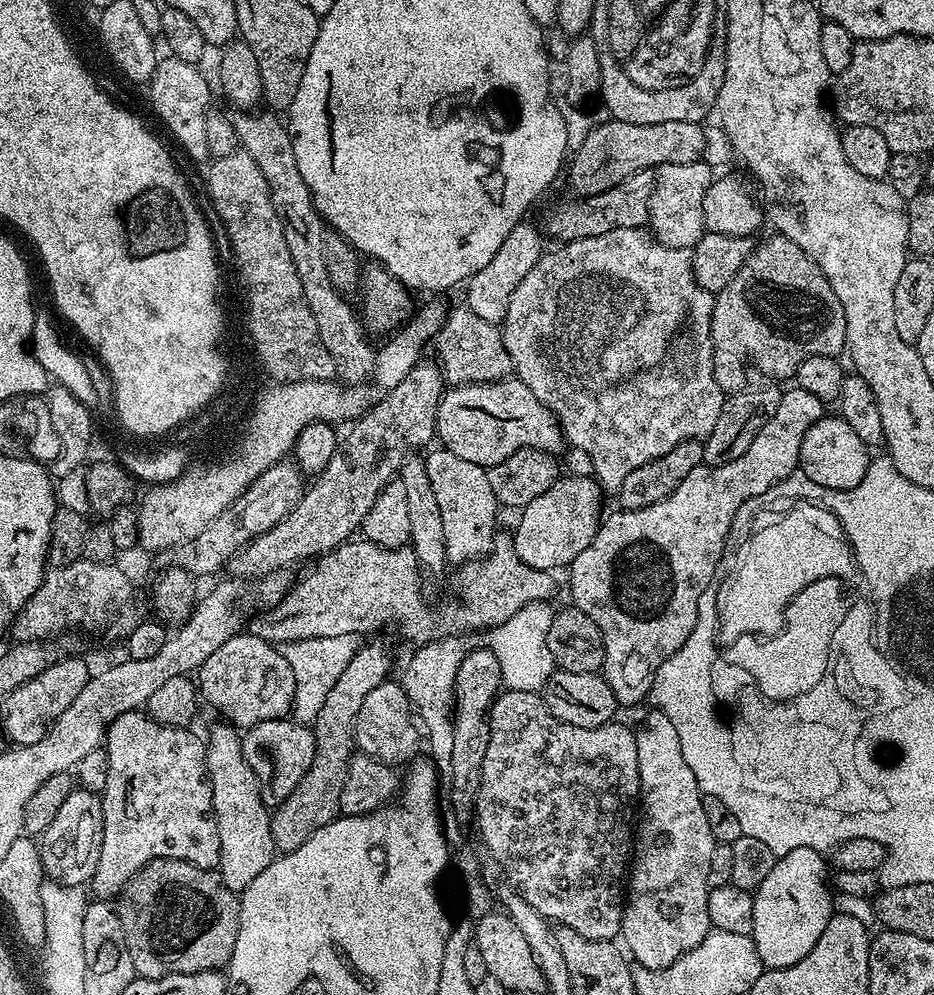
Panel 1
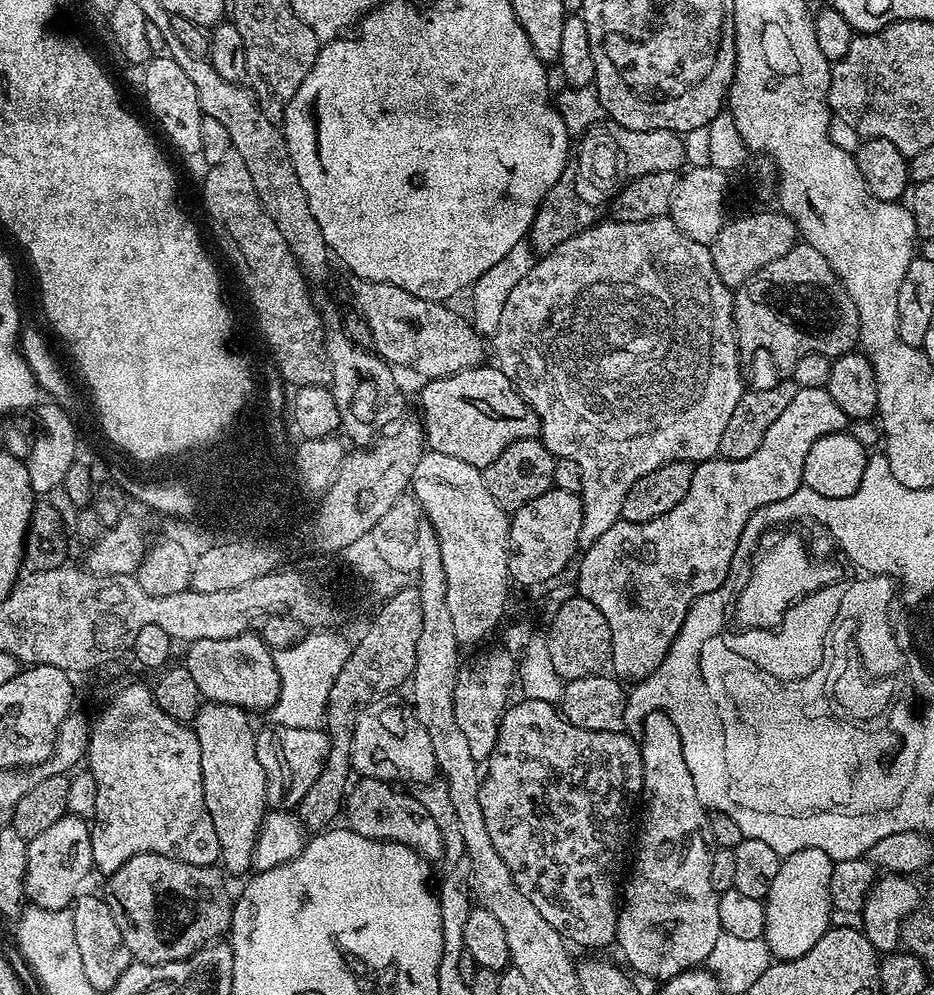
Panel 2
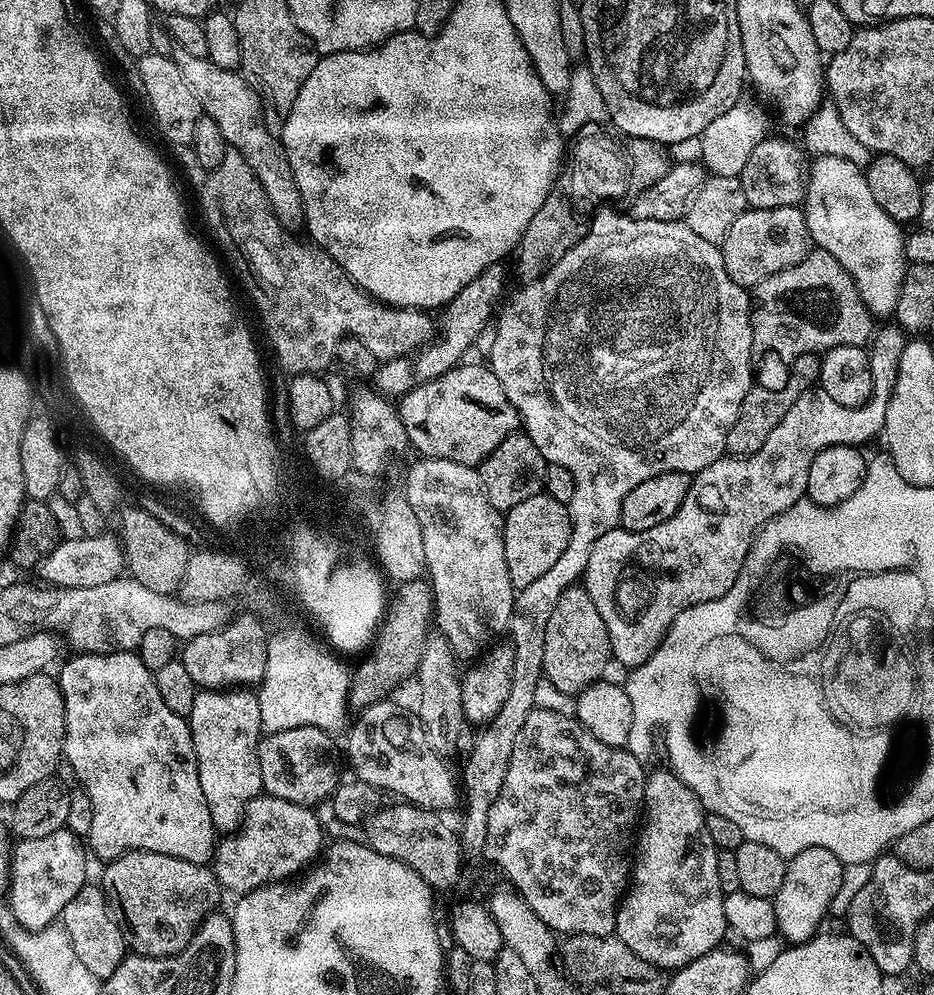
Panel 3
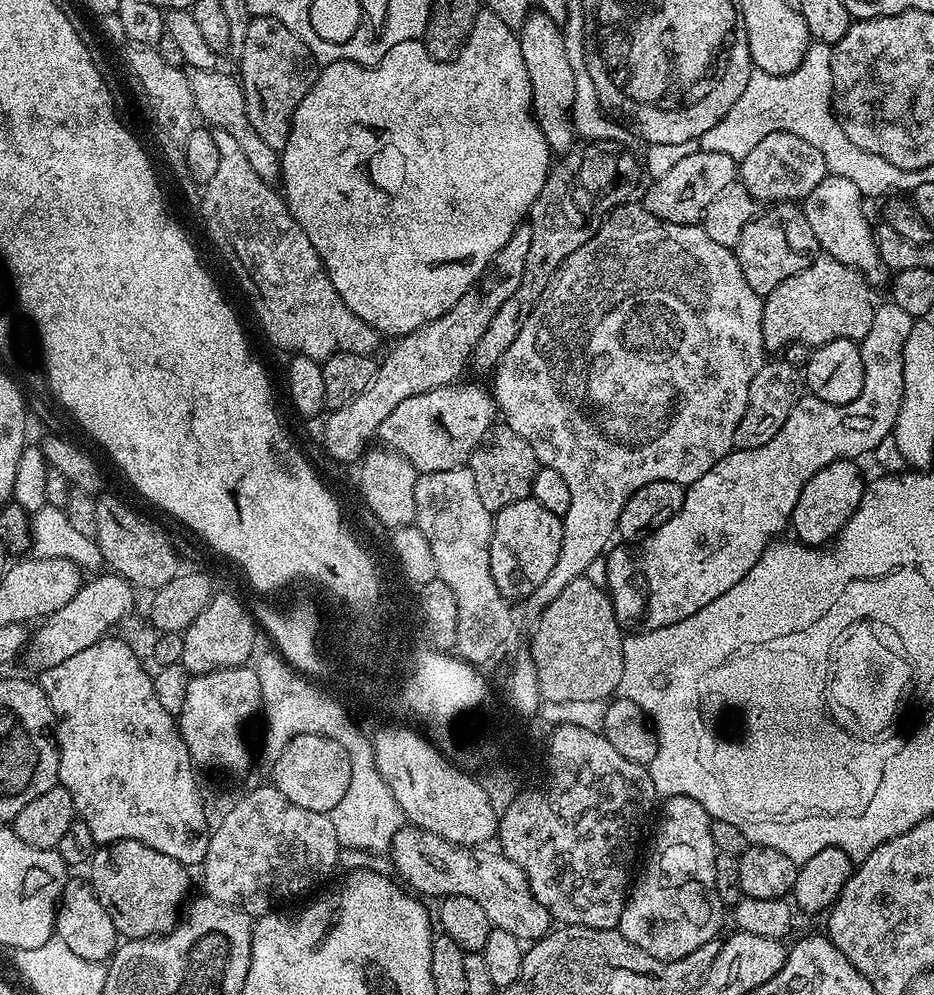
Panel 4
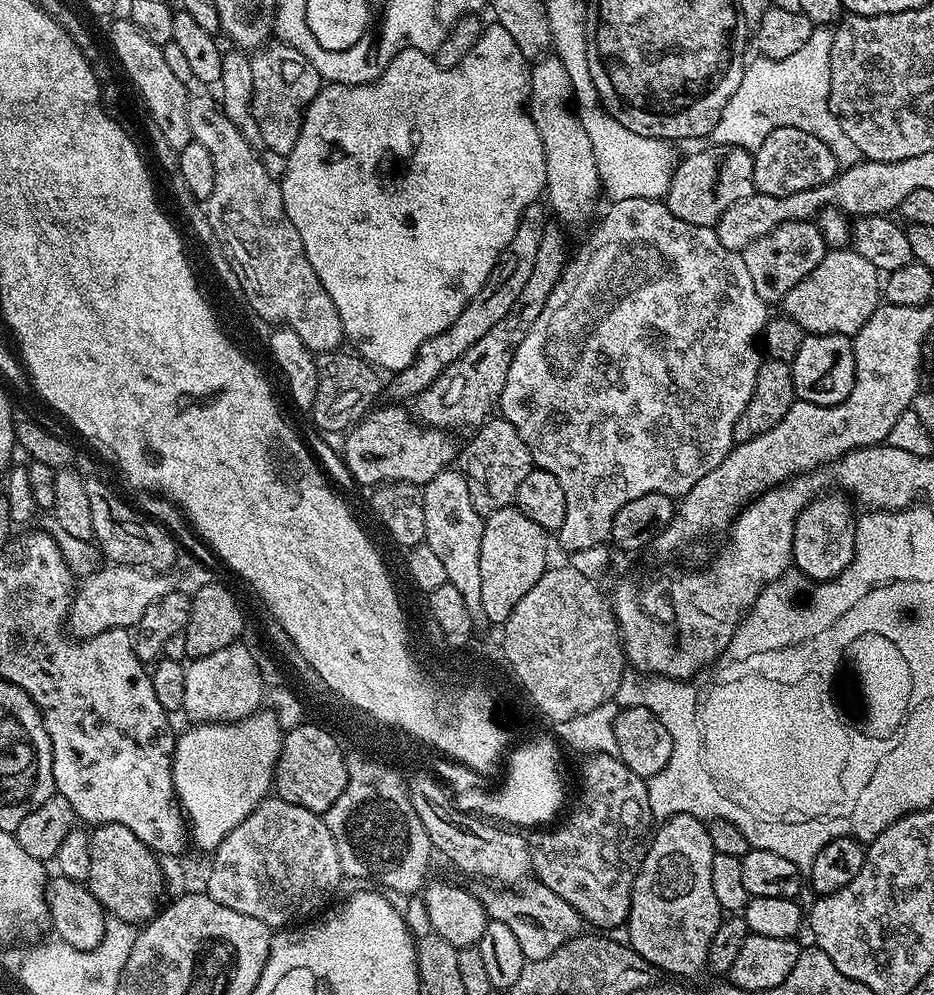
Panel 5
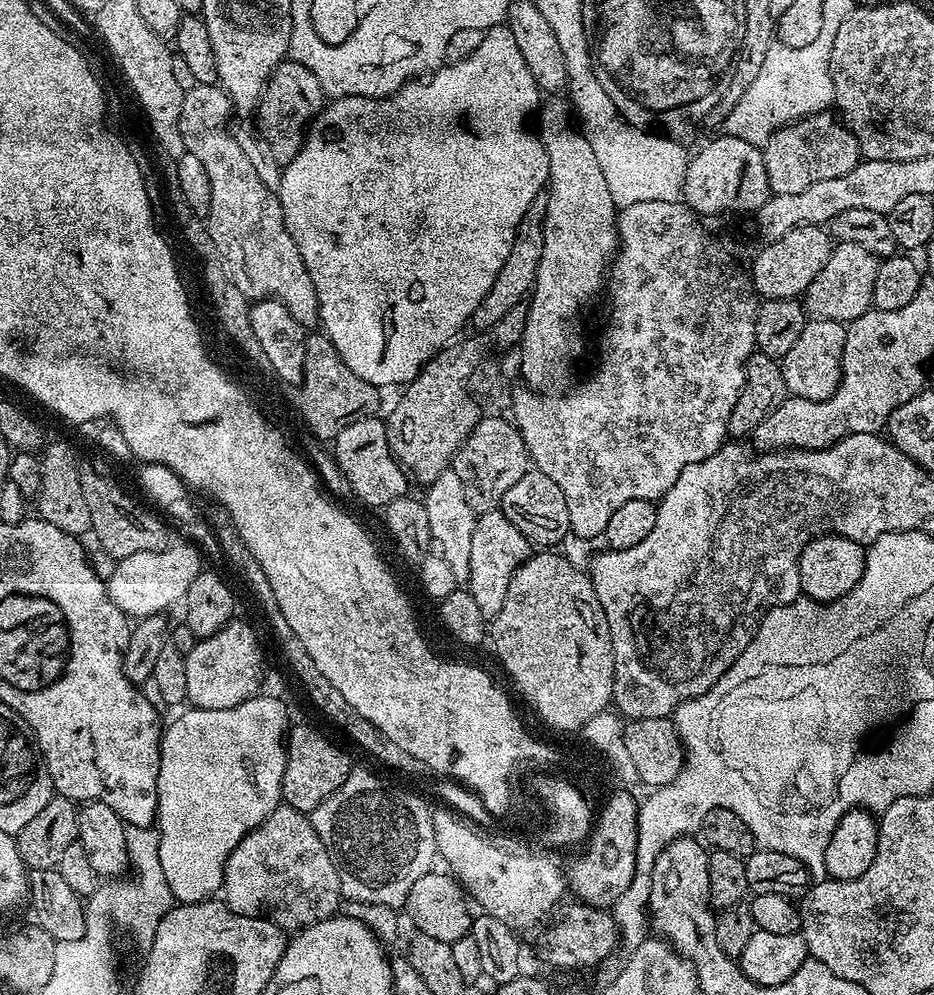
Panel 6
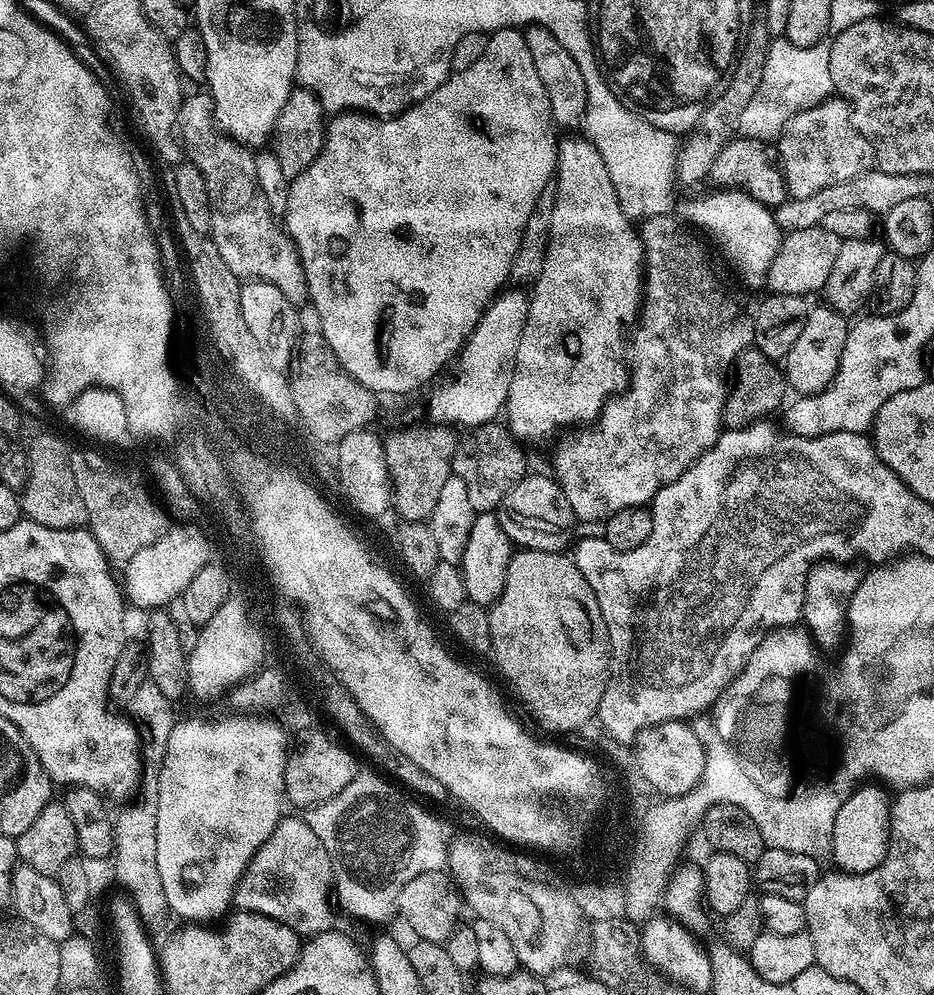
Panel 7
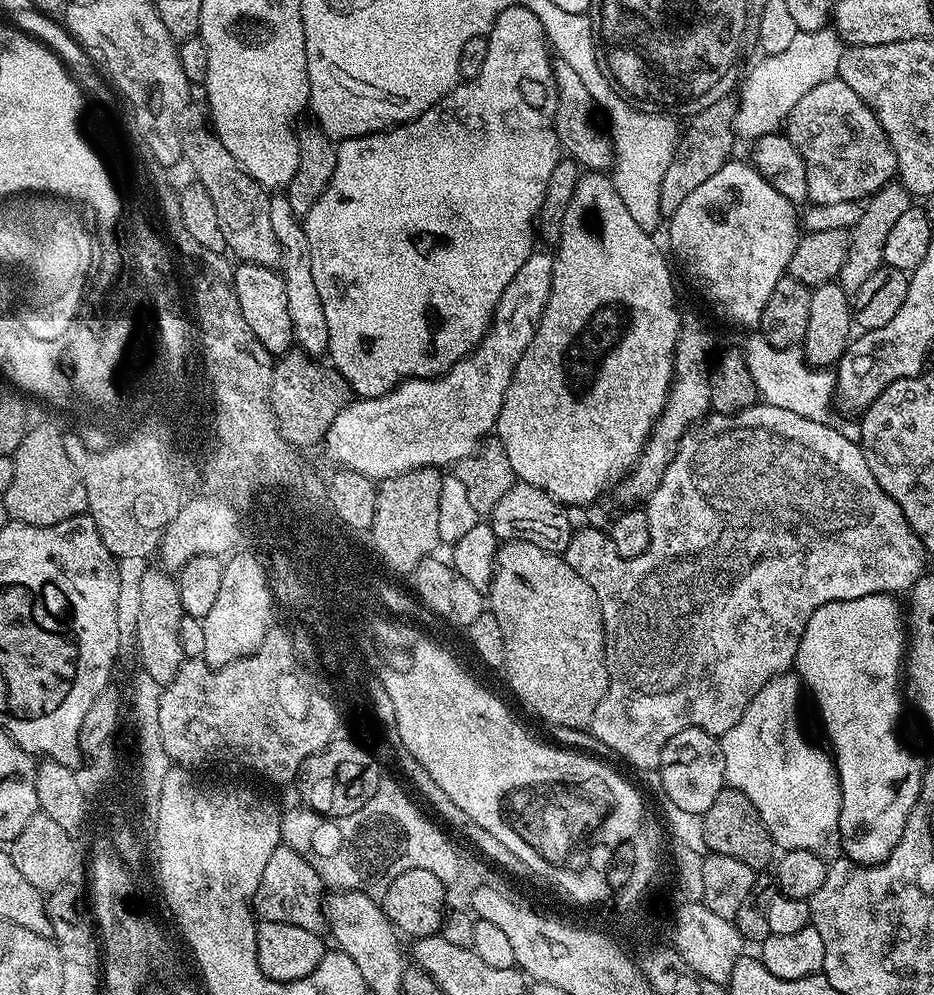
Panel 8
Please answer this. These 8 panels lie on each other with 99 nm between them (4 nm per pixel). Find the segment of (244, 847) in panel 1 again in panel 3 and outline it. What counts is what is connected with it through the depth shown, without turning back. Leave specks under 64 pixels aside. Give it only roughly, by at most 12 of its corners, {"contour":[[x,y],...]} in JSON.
{"contour":[[200,690],[186,717],[217,833],[264,792],[260,697]]}

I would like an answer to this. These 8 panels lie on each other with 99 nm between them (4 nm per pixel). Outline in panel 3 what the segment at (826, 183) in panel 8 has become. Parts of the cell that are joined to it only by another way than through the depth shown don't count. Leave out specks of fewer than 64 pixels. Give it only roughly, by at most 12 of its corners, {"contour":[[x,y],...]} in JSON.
{"contour":[[769,138],[739,174],[749,209],[803,205],[810,160]]}

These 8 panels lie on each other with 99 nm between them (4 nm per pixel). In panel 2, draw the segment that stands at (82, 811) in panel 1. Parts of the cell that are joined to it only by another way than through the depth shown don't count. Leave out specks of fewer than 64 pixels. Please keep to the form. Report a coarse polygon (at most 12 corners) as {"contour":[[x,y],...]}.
{"contour":[[69,814],[28,841],[24,886],[67,909],[92,867],[89,821]]}

